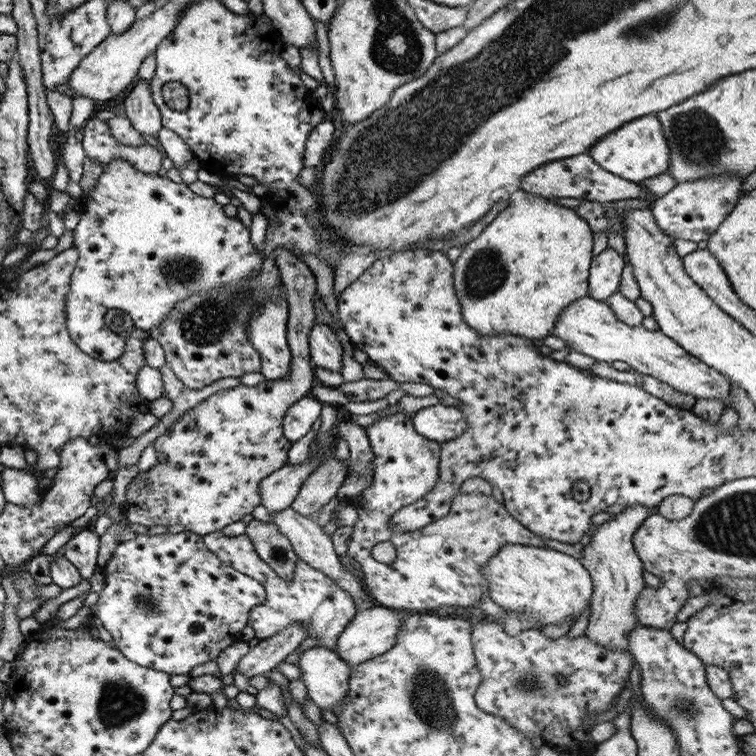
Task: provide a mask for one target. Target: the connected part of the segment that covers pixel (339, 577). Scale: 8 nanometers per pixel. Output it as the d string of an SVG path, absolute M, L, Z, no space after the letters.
M290 506L285 510L279 510L279 512L273 512L269 515L271 515L271 522L277 525L279 533L283 534L286 540L289 540L289 544L298 558L301 558L303 562L306 562L309 566L315 568L315 570L323 572L337 586L343 588L348 596L351 596L358 609L364 607L365 592L361 588L361 579L347 571L345 567L342 567L339 562L339 556L333 551L330 536L323 533L321 527L315 523L312 517L301 516L301 514L297 514Z

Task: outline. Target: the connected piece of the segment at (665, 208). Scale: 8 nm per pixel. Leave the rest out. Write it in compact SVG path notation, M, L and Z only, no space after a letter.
M720 175L677 183L669 192L652 202L649 208L653 216L653 221L656 223L658 230L670 240L683 240L695 244L699 241L707 241L709 236L717 229L717 226L720 226L727 213L731 212L731 209L735 207L736 200L739 198L737 192L741 189L743 180L743 177L735 177L734 175Z

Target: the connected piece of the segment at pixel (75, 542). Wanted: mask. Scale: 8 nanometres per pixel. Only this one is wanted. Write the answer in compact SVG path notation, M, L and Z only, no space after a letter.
M85 529L72 535L61 551L64 557L79 570L79 576L83 580L88 580L97 567L95 558L98 548L99 536L93 530Z

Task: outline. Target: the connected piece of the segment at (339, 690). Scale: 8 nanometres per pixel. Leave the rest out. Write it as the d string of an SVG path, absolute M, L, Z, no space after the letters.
M317 646L306 648L295 666L301 671L299 680L316 707L331 713L342 708L349 689L351 668L335 651Z

